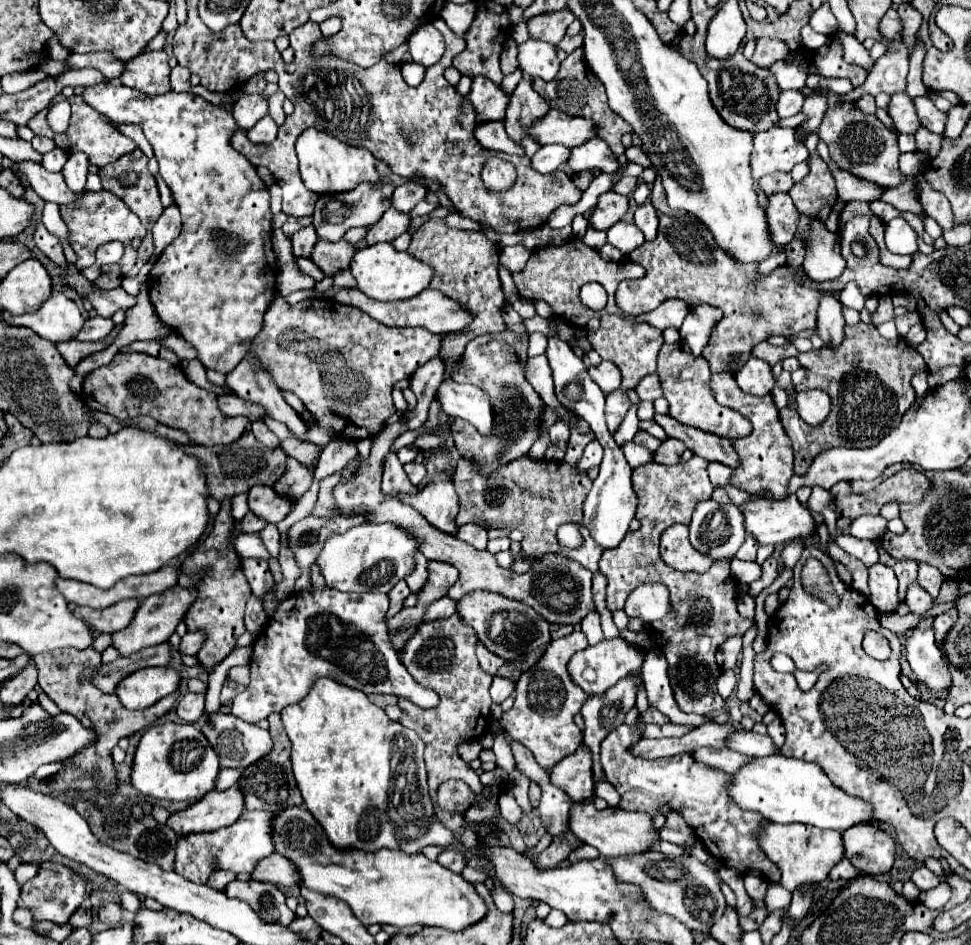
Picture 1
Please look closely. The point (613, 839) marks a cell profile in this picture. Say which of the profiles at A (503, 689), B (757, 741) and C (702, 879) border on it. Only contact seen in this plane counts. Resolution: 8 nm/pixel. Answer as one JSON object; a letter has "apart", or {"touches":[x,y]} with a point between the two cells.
{"A":"apart","B":"apart","C":{"touches":[631,854]}}

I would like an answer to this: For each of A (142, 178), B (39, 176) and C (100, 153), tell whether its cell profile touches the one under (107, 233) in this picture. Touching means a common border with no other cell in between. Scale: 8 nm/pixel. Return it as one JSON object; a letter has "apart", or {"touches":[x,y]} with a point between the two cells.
{"A":{"touches":[128,208]},"B":{"touches":[72,201]},"C":"apart"}

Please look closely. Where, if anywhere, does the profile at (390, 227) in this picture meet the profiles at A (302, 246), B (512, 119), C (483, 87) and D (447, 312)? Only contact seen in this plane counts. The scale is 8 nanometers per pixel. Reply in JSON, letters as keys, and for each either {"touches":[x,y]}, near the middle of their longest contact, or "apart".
{"A":"apart","B":"apart","C":"apart","D":"apart"}

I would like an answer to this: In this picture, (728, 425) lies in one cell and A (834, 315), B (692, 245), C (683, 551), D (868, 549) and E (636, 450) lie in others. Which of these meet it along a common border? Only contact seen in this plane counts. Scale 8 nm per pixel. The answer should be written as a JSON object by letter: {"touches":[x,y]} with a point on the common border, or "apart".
{"A":"apart","B":{"touches":[707,362]},"C":"apart","D":"apart","E":"apart"}

